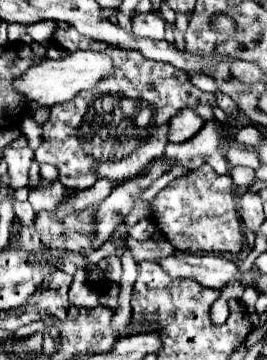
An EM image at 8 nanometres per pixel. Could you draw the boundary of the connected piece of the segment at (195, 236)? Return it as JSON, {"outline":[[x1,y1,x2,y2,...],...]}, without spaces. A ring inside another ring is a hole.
{"outline":[[202,165,196,171,174,179,154,199,156,225,176,251,206,255,206,253,238,253,242,249,244,229,234,209,236,185,230,175,218,175,212,167]]}

